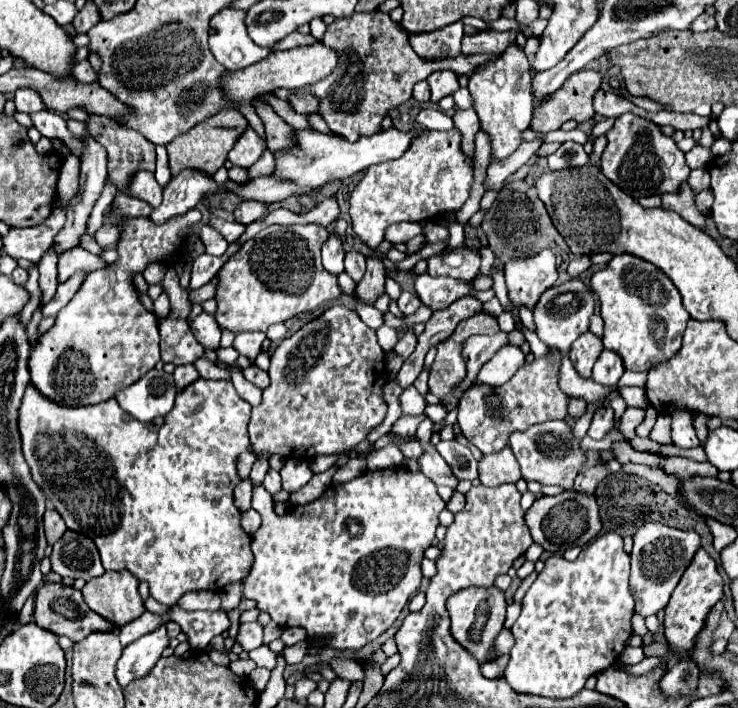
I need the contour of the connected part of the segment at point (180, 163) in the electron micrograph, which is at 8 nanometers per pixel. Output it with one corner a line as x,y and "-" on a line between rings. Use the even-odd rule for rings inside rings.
222,110
216,116
204,120
202,124
196,124
192,130
178,136
172,144
166,146
170,172
176,174
176,172
184,170
184,168
198,168
202,172
208,172
208,176
212,176
218,168
224,166
226,154
236,144
238,136
244,132
246,126
248,126
248,122
238,110

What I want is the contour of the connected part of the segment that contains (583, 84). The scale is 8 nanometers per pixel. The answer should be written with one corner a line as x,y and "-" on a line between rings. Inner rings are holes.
586,68
576,72
558,92
534,108
530,128
546,134
550,130
558,130
568,120
576,120
578,124
588,122
594,116
592,98
602,88
602,82
604,76
598,70

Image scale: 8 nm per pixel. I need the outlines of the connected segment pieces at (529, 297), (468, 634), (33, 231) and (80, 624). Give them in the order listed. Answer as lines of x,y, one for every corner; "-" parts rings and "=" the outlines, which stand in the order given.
550,250
524,260
510,260
504,274
510,302
530,310
536,308
536,300
558,280
556,260
=
496,586
492,588
462,588
460,592
448,598
448,614
452,620
452,636
470,652
474,658
484,664
488,658
488,650
494,644
494,638
500,634
506,614
504,592
=
54,208
52,216
44,220
44,224
32,228
12,228
8,236
4,236
4,250
14,258
24,258
30,262
40,262
40,256
52,246
54,236
64,226
64,208
=
44,582
44,586
36,592
36,602
34,602
34,622
56,634
56,636
66,636
72,642
80,642
84,640
88,634
96,632
96,630
104,630
110,632
114,630
112,624
108,624
108,620
104,620
102,616
98,616
96,612
92,612
86,602
82,600
82,592
76,590
74,586
66,586
66,584
56,584
56,582

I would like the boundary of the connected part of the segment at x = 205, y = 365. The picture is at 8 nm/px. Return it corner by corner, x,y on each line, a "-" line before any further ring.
201,357
194,362
196,369
199,371
200,377
205,379
227,379
231,377
226,369
220,368
218,365
210,362
207,358

